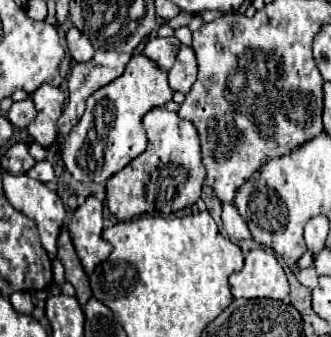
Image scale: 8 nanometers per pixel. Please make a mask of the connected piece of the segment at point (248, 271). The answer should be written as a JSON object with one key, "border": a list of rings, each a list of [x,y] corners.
{"border":[[[251,250],[247,252],[241,272],[229,276],[233,298],[273,298],[283,300],[289,296],[289,282],[283,266],[273,252]]]}

